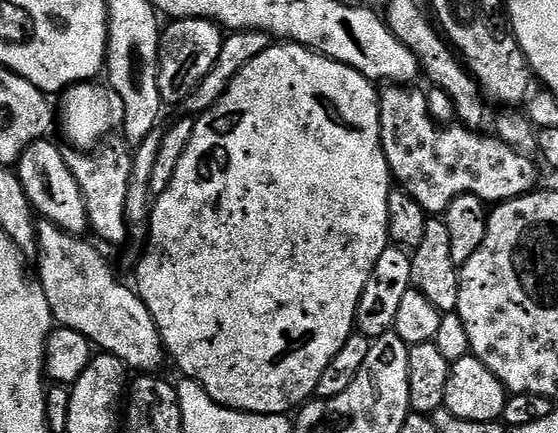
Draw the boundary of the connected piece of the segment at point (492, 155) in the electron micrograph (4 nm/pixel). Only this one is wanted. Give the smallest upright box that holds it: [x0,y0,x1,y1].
[379,84,540,215]

